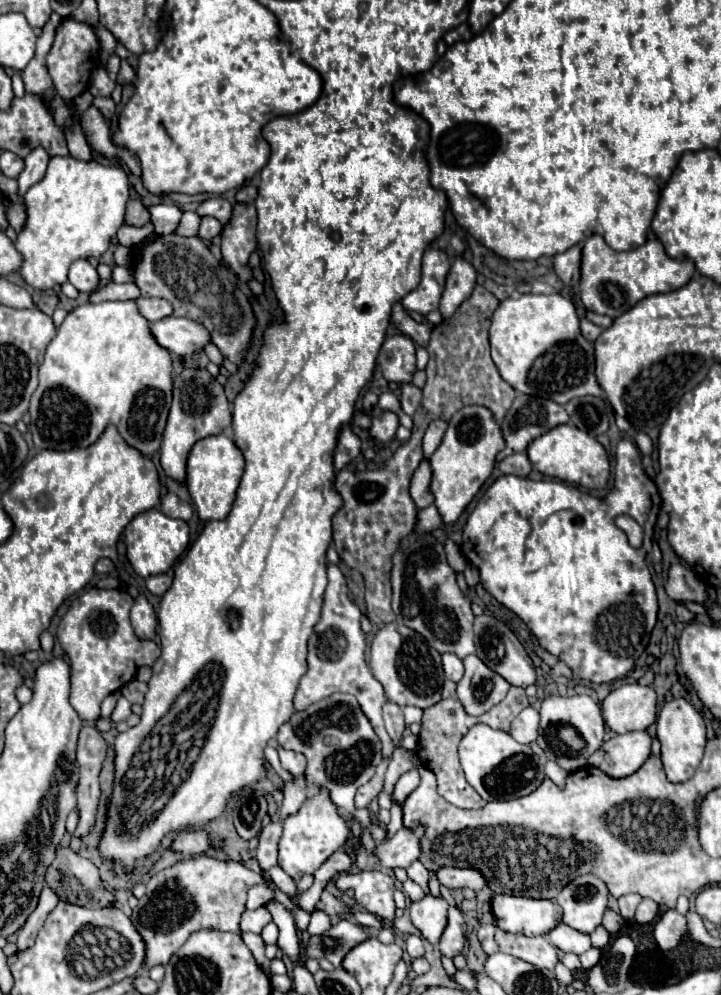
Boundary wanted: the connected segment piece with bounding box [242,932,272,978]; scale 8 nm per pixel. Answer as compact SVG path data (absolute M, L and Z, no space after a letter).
M242 932L242 940L244 940L246 946L250 948L254 960L258 962L258 966L262 968L262 972L264 972L268 978L272 978L272 974L270 974L270 960L268 960L266 954L264 954L264 940L262 940L262 936L260 936L260 934L254 934L254 932Z

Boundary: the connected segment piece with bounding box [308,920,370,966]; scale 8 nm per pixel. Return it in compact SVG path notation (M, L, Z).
M340 920L322 936L310 938L308 956L316 958L316 960L328 958L334 966L340 966L344 956L352 948L356 948L356 944L360 944L360 940L366 940L368 936L370 936L370 932L366 928L354 924L352 920Z

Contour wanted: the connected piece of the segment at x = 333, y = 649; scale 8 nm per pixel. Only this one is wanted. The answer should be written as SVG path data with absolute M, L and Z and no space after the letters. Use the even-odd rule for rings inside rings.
M328 564L328 586L324 594L324 608L322 608L322 620L316 624L312 638L308 642L308 672L302 676L294 708L304 710L312 702L318 702L334 692L348 692L354 694L362 712L372 722L376 734L382 740L382 752L384 756L390 756L394 752L394 744L384 728L382 722L382 704L386 702L386 694L382 684L370 674L366 666L366 634L360 628L360 610L356 604L348 598L348 588L342 572L338 566Z

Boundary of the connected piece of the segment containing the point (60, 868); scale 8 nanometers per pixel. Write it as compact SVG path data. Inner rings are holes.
M56 846L56 858L52 862L52 866L46 868L46 886L52 888L52 892L56 892L56 896L68 904L78 904L84 908L104 908L108 906L114 896L102 886L98 868L82 858L78 852L74 852L70 846Z

